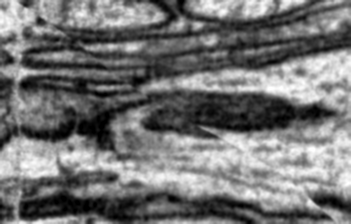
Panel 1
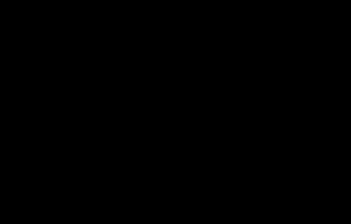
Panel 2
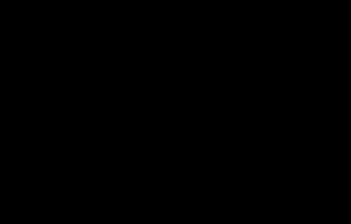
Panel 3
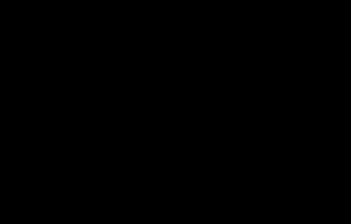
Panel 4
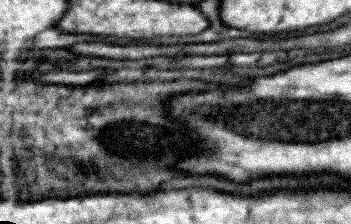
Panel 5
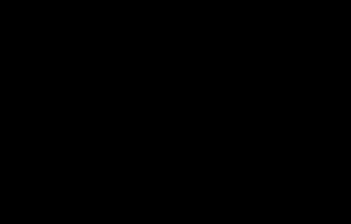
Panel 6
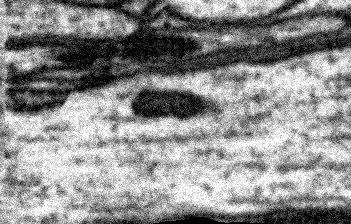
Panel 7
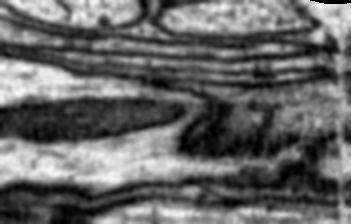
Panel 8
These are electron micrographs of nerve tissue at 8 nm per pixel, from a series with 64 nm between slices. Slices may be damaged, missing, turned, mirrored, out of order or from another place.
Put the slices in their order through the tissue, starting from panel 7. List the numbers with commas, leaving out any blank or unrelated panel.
7, 1, 8, 5

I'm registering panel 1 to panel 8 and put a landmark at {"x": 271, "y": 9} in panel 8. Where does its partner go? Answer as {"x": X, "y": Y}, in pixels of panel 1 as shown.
{"x": 69, "y": 5}

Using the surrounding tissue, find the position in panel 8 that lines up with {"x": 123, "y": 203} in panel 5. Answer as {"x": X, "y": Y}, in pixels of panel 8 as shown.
{"x": 228, "y": 204}

